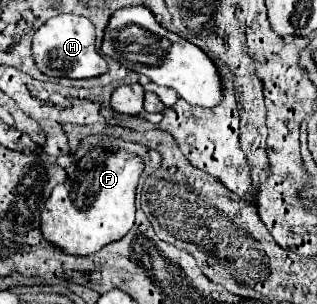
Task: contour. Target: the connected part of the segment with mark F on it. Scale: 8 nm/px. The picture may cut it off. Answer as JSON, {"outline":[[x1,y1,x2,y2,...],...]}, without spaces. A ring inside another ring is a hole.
{"outline":[[91,147,89,153,79,159,75,179,57,185,47,199,41,213,43,237,73,255,93,255,103,245,119,241,133,227,135,193,143,171,145,161,139,155,131,155,125,149,109,151]]}

